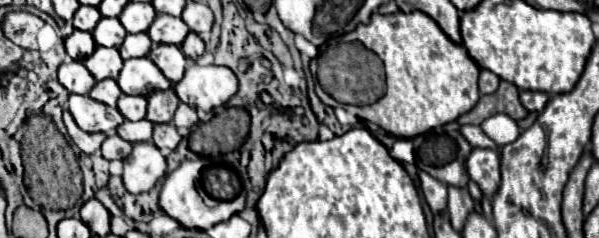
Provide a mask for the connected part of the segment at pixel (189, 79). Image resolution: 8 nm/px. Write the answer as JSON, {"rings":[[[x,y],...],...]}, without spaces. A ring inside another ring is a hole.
{"rings":[[[191,64],[173,90],[181,102],[209,112],[211,108],[225,104],[237,92],[237,78],[225,66]]]}

